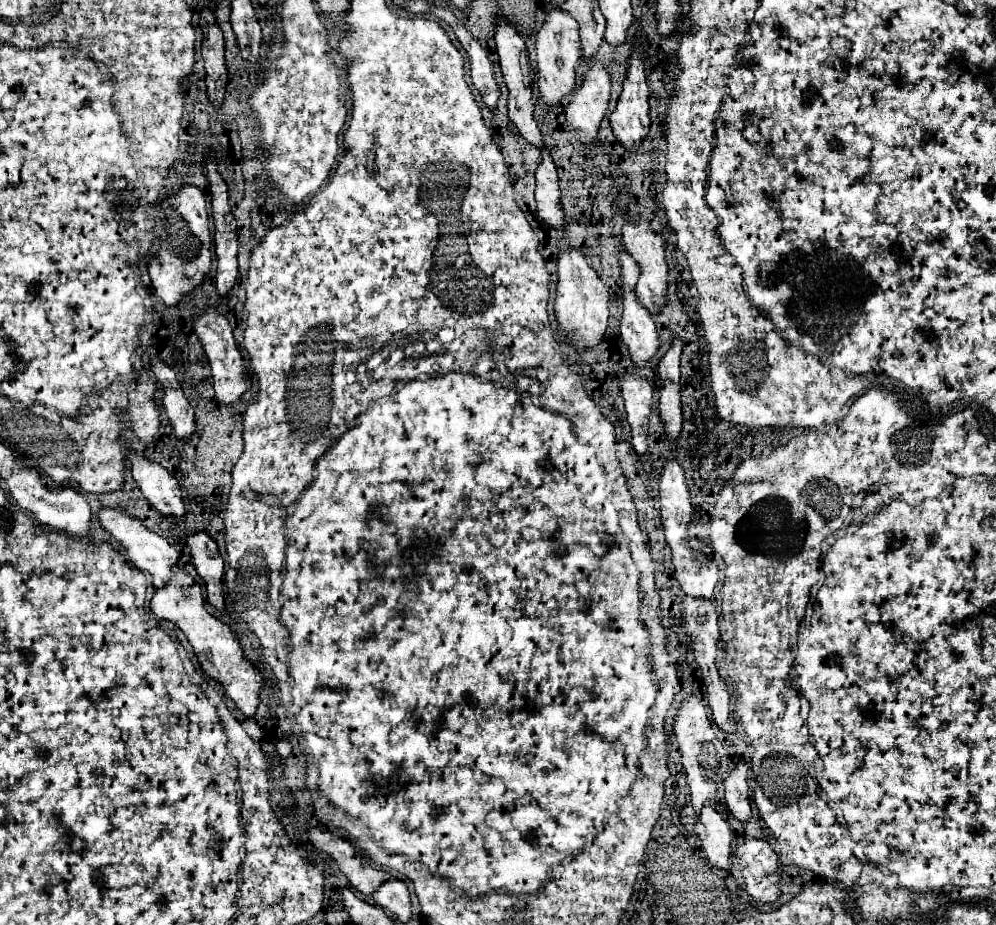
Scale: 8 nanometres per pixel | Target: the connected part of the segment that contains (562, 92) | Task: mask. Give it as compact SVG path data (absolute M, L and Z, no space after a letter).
M554 9L548 13L546 17L546 25L542 25L538 37L536 37L536 73L538 73L538 89L540 89L540 97L548 107L558 107L562 105L562 101L574 91L576 87L576 67L580 63L580 37L576 31L576 21L564 13L562 9Z

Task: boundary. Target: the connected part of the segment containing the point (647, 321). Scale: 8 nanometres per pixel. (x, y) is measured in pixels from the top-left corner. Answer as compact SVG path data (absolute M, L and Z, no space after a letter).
M622 251L622 277L624 277L624 313L620 319L620 337L626 345L632 365L644 367L648 361L652 361L658 355L660 349L660 337L656 333L656 325L648 311L636 303L636 279L638 279L638 267L632 255Z

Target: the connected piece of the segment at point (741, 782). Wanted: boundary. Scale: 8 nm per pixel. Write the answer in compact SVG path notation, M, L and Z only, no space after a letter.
M742 761L734 767L734 771L724 781L726 791L726 805L732 813L732 817L740 823L746 823L750 819L750 787L748 787L748 765Z

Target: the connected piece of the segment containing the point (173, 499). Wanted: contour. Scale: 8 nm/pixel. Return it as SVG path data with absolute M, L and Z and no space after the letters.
M130 451L128 455L132 477L140 487L142 495L150 501L150 505L164 517L184 517L184 499L174 475L168 473L162 465L152 463L146 457L136 455L134 451Z

